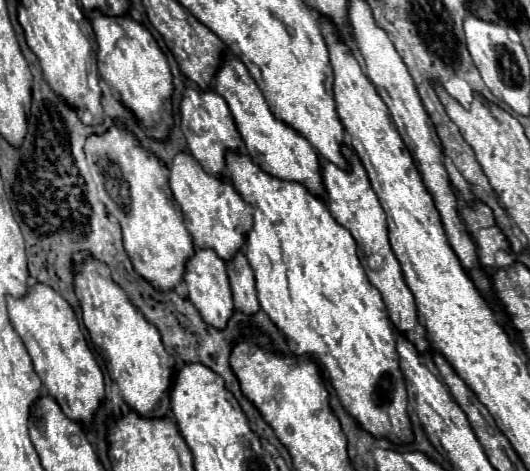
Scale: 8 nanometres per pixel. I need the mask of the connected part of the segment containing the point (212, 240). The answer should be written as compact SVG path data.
M180 152L170 164L168 180L172 196L182 208L184 224L198 248L212 248L222 260L232 258L234 252L244 248L244 234L252 226L252 206L242 200L228 178L204 172L192 154Z

